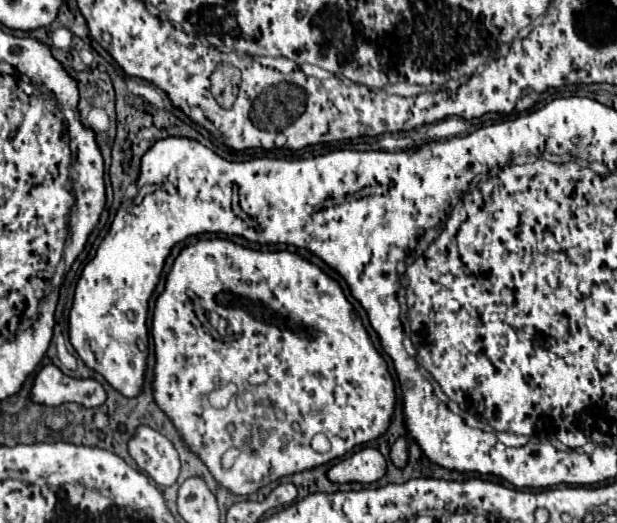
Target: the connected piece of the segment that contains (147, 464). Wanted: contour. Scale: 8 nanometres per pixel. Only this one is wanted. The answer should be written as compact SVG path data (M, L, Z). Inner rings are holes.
M139 426L128 442L128 452L140 470L156 484L170 486L180 472L178 452L170 440L149 426ZM134 437L139 437L134 440Z

